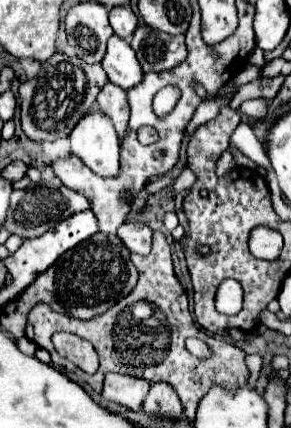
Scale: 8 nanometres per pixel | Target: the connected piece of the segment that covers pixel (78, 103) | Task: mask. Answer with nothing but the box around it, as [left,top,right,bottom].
[19,53,107,141]

